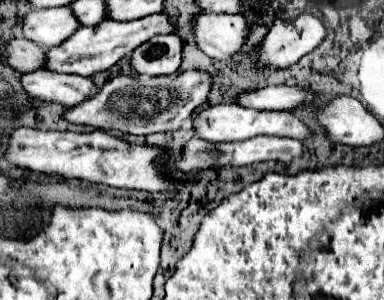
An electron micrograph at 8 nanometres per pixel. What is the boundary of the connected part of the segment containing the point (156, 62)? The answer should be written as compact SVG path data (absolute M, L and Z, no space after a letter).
M157 35L129 55L131 67L139 75L171 75L183 61L183 45L179 35Z

